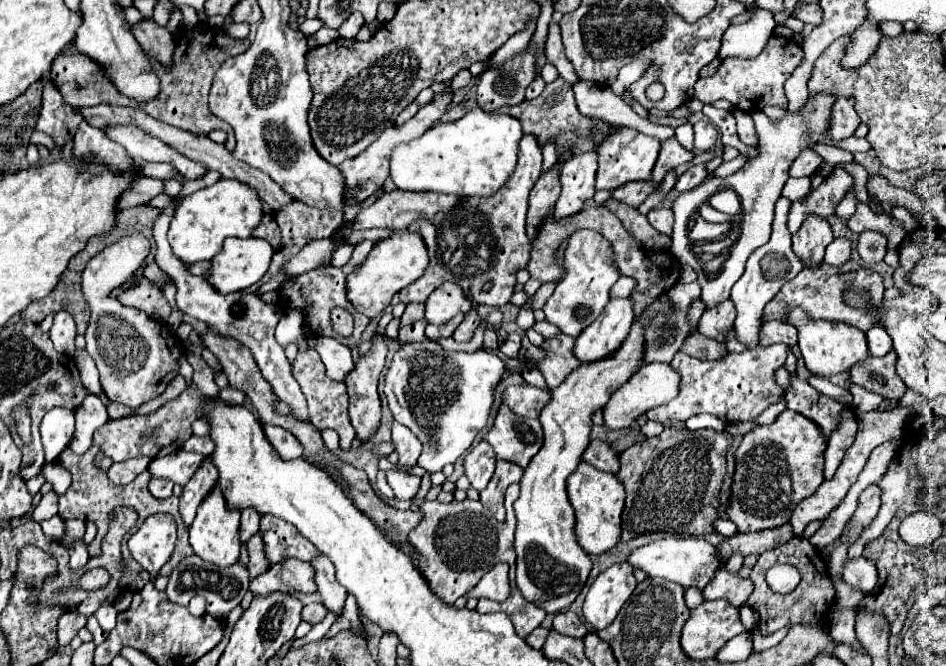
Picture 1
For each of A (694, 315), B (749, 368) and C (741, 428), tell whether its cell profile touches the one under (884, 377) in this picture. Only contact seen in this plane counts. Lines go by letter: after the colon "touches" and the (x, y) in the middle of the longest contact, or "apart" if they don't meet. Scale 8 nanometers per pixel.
A: apart
B: apart
C: apart

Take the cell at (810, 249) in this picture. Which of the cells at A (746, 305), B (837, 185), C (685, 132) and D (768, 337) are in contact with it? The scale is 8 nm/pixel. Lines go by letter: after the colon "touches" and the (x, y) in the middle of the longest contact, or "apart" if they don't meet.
A: touches (795, 252)
B: touches (805, 220)
C: apart
D: apart

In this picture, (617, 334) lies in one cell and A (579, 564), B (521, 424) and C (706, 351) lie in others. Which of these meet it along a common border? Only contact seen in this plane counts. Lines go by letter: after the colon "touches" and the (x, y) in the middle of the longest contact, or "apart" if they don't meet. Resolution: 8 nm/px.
A: touches (615, 350)
B: apart
C: apart

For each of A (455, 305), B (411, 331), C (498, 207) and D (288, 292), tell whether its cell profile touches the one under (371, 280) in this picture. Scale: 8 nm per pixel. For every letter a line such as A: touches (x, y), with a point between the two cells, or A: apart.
A: apart
B: apart
C: touches (428, 257)
D: touches (346, 286)

